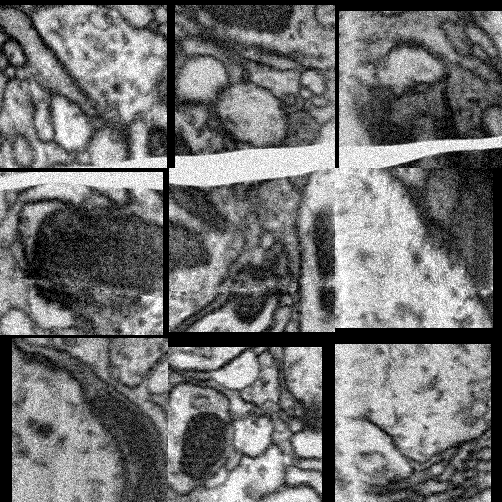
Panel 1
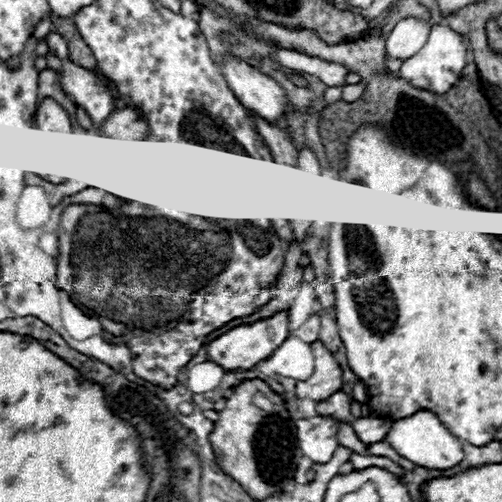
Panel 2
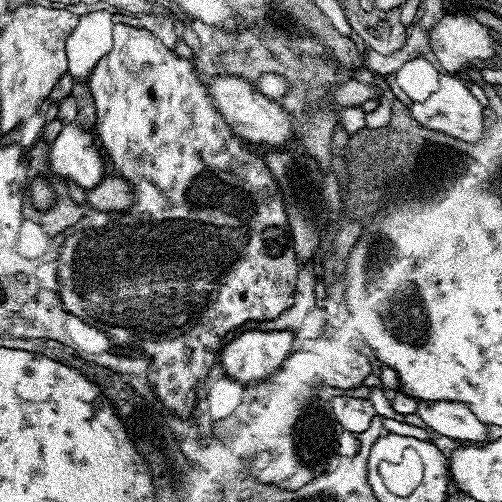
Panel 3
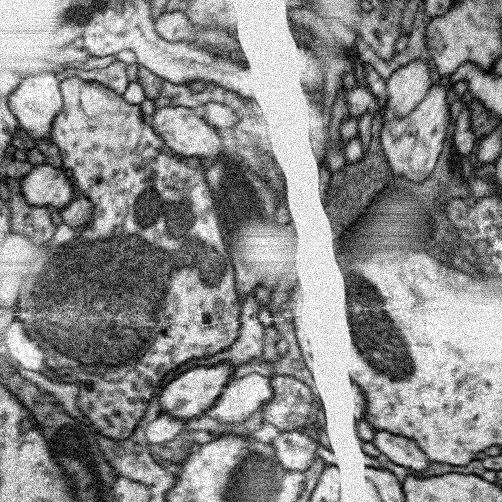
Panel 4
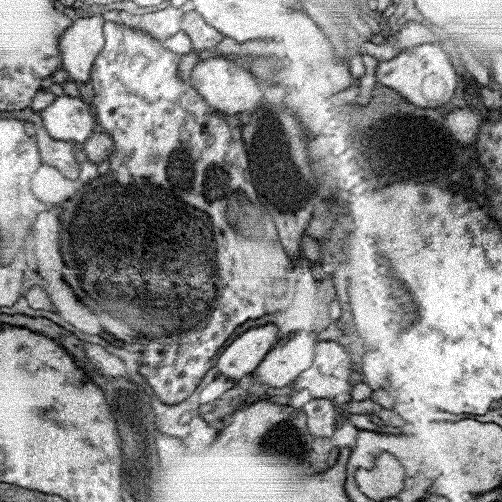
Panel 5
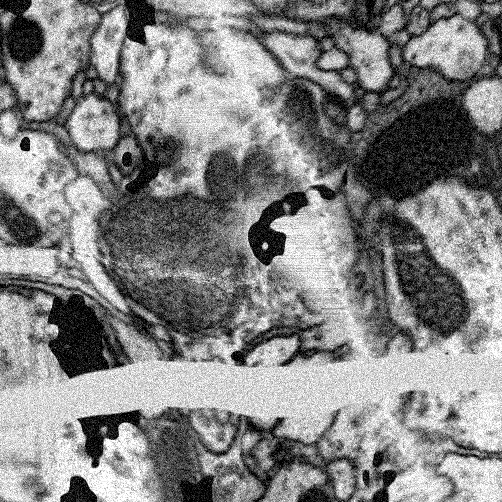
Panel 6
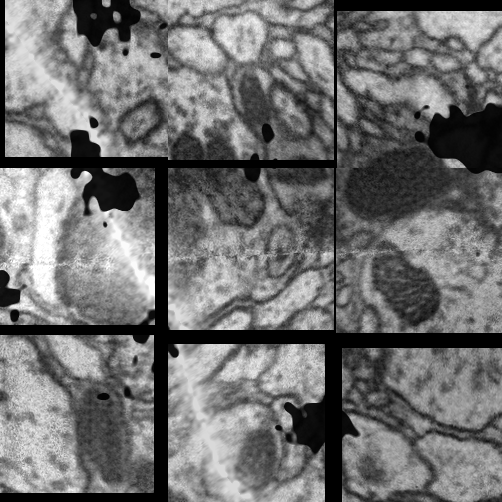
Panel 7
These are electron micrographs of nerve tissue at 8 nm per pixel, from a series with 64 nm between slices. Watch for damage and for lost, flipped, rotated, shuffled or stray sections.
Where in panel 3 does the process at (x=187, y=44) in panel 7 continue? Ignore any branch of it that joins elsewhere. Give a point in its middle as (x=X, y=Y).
(x=252, y=117)

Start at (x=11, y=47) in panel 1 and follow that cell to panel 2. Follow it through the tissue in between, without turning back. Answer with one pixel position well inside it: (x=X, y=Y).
(x=57, y=45)

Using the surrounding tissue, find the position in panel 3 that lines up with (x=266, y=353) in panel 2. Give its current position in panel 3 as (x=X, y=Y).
(x=283, y=359)

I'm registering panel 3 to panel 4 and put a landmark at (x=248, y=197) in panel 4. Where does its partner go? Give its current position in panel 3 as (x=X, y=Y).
(x=304, y=165)

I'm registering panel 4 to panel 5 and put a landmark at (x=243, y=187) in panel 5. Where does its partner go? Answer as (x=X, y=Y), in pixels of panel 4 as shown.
(x=207, y=229)

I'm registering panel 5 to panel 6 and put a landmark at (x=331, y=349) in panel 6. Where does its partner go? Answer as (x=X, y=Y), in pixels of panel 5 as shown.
(x=298, y=342)

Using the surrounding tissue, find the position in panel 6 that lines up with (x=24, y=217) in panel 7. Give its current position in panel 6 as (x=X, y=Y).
(x=57, y=215)

